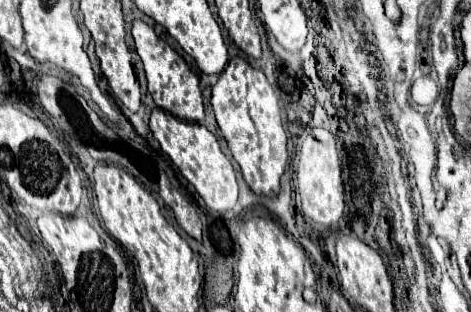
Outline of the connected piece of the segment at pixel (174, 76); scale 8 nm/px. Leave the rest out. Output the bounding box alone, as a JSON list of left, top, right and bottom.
[132,19,204,123]

